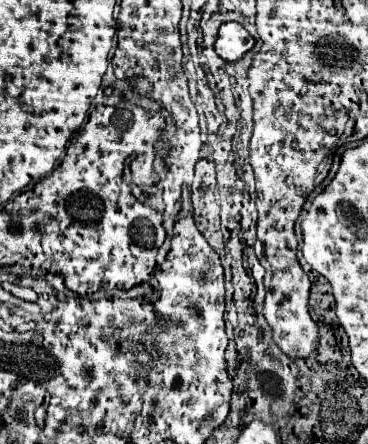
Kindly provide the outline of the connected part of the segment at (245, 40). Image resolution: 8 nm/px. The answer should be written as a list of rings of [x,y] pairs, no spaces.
[[[226,22],[218,30],[216,38],[216,54],[222,60],[240,60],[248,50],[252,50],[254,38],[248,34],[248,30],[238,22]]]

